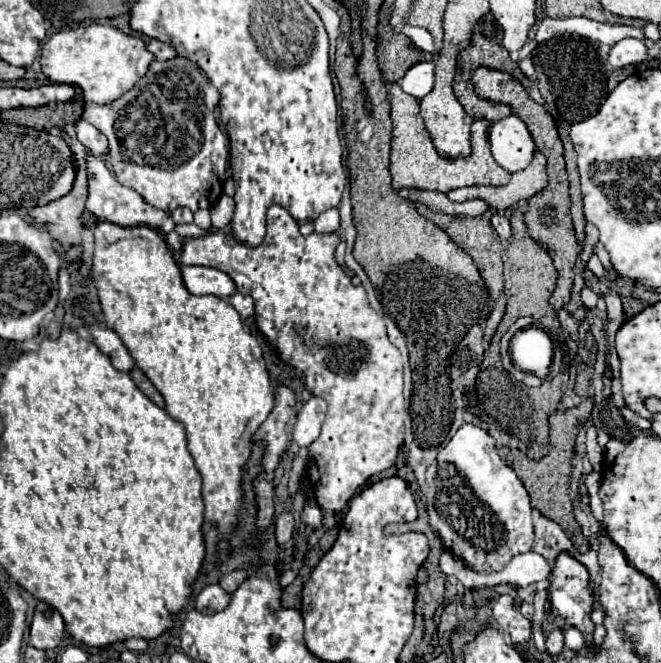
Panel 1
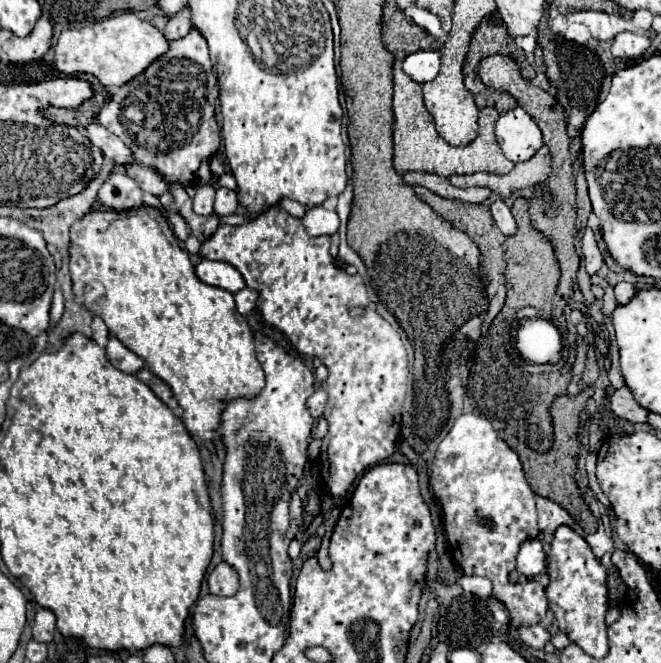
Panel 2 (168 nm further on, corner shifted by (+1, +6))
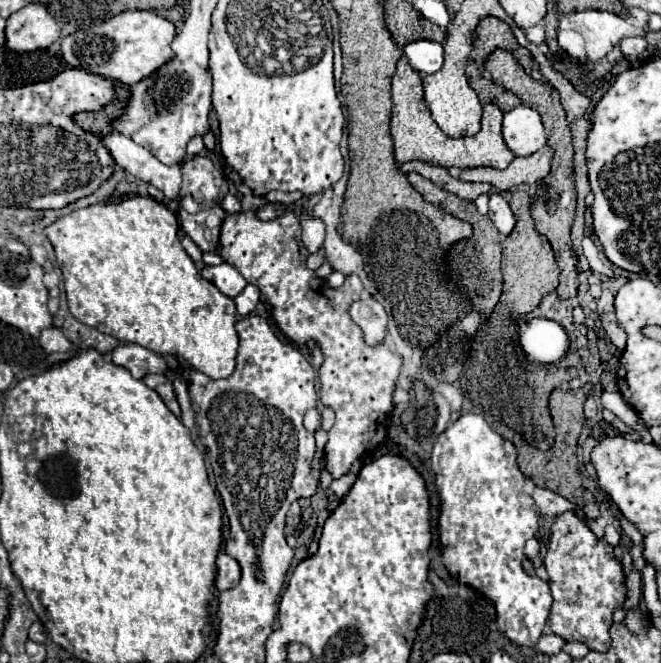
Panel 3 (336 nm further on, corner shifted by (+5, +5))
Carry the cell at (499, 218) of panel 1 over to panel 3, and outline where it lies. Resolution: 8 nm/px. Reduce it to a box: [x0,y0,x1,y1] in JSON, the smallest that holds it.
[488,193,516,235]

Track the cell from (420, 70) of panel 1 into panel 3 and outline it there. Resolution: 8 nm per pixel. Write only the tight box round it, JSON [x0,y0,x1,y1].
[404,39,444,73]

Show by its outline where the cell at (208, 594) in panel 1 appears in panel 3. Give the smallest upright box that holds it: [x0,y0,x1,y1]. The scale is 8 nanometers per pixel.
[216,553,240,591]

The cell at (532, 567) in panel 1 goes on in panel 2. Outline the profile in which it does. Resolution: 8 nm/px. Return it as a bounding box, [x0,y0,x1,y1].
[516,540,546,580]

